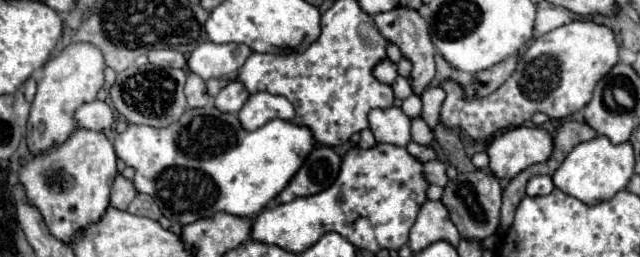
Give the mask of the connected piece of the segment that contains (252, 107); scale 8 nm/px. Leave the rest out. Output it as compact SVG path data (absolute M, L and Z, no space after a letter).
M255 92L247 98L247 104L239 110L239 120L245 130L255 130L267 124L273 118L291 120L295 116L293 104L283 98L269 92Z

